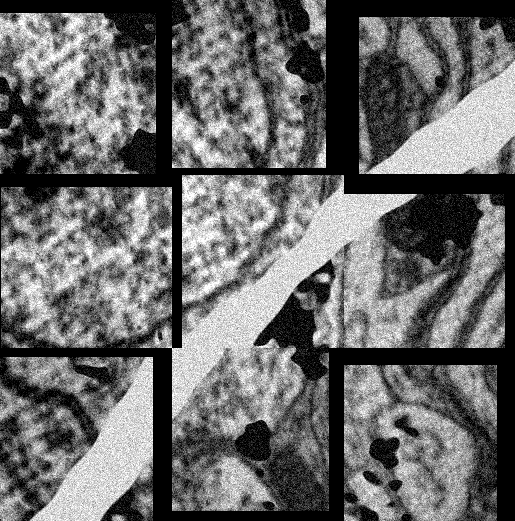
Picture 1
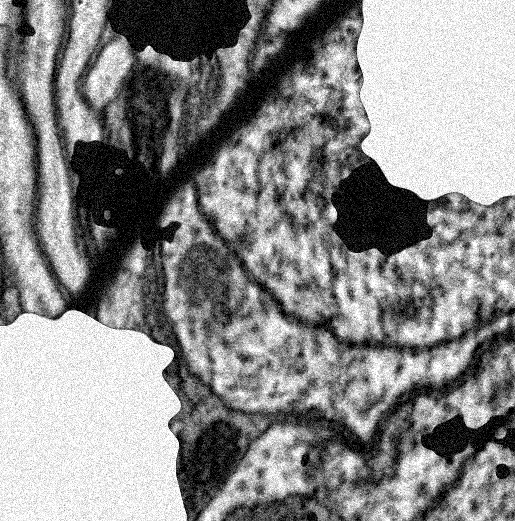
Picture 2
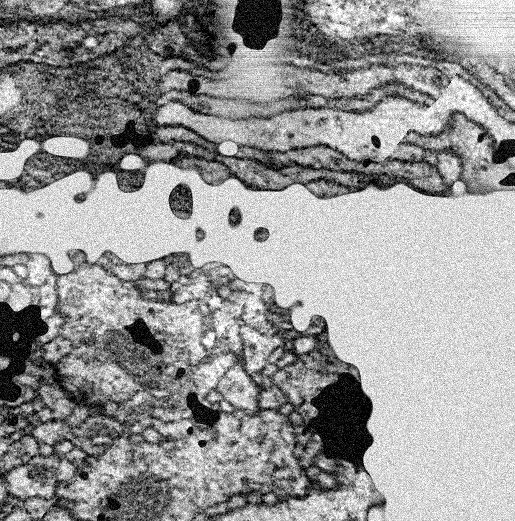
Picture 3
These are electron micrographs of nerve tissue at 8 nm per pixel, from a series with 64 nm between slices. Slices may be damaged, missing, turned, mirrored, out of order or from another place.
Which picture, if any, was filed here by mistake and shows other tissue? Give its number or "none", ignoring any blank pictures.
3

